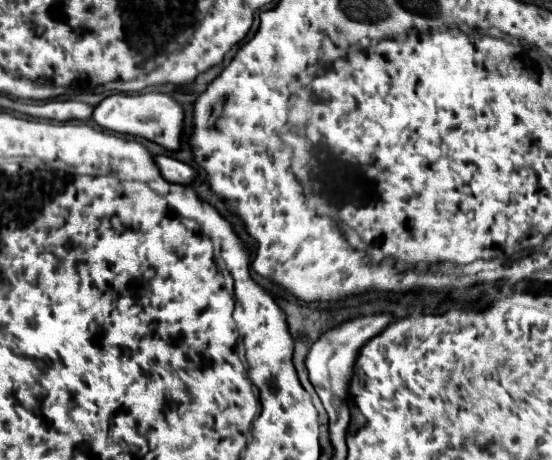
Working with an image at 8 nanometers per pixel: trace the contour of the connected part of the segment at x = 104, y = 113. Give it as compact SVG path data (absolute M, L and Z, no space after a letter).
M146 92L146 94L110 94L104 98L92 112L92 120L110 132L140 136L150 142L164 146L166 150L180 148L180 134L182 134L182 106L172 100L168 94L160 92Z

